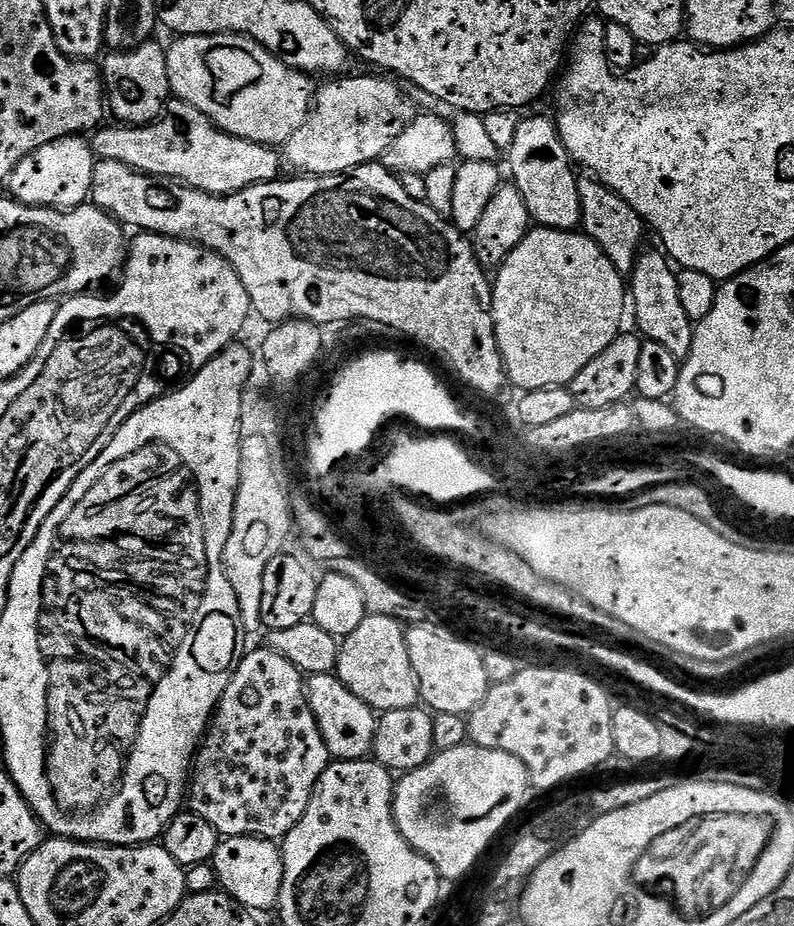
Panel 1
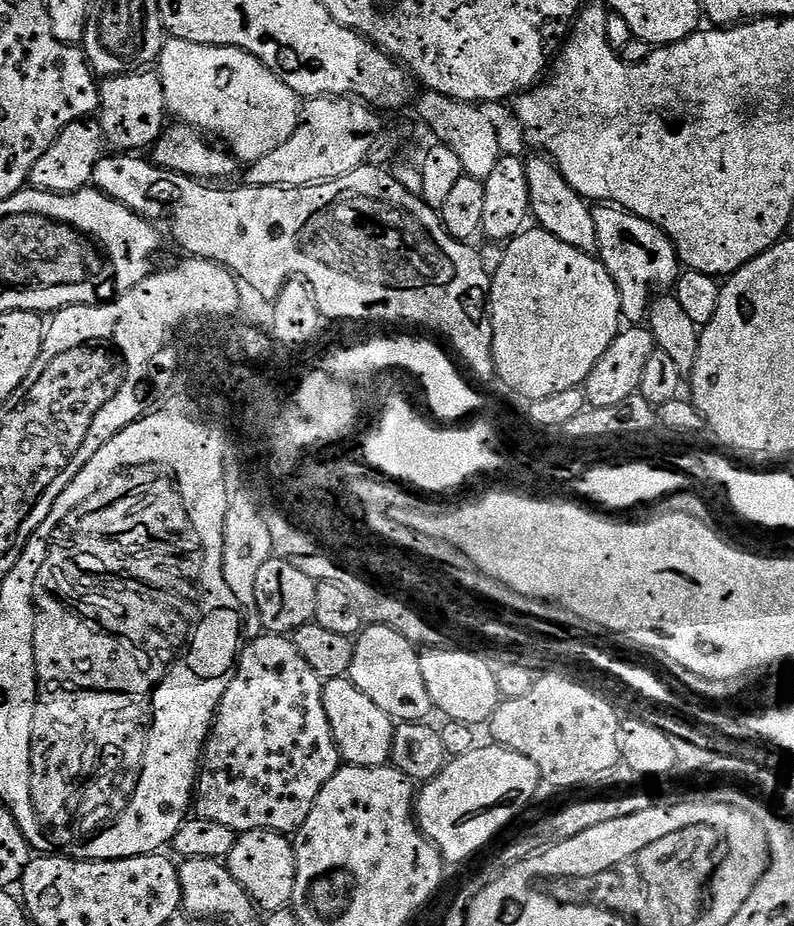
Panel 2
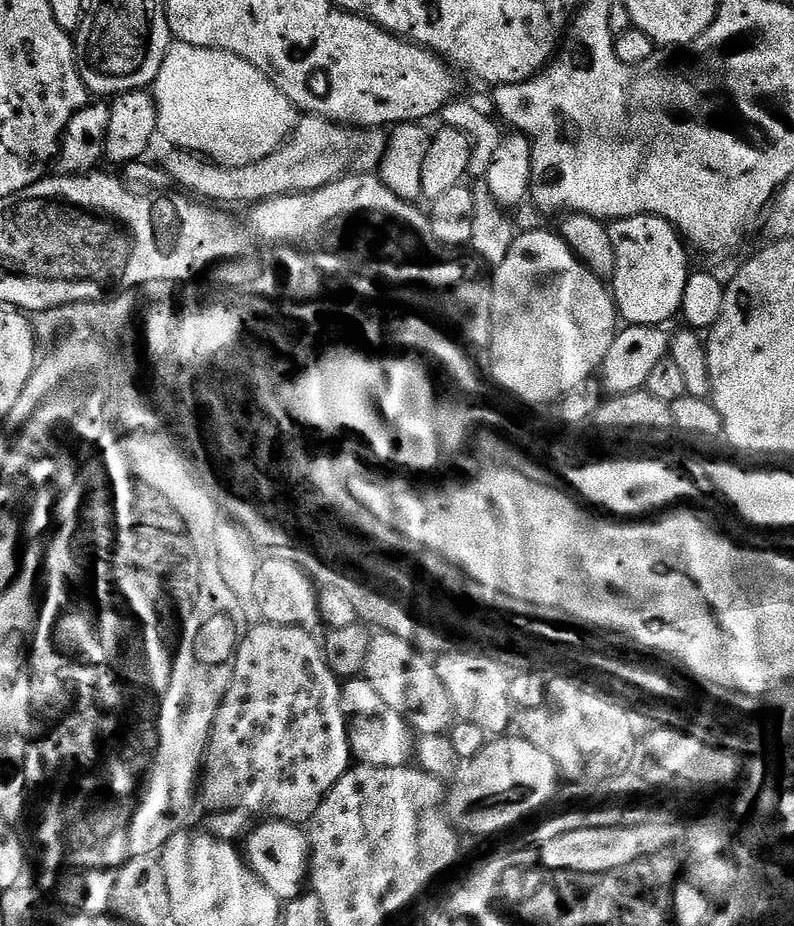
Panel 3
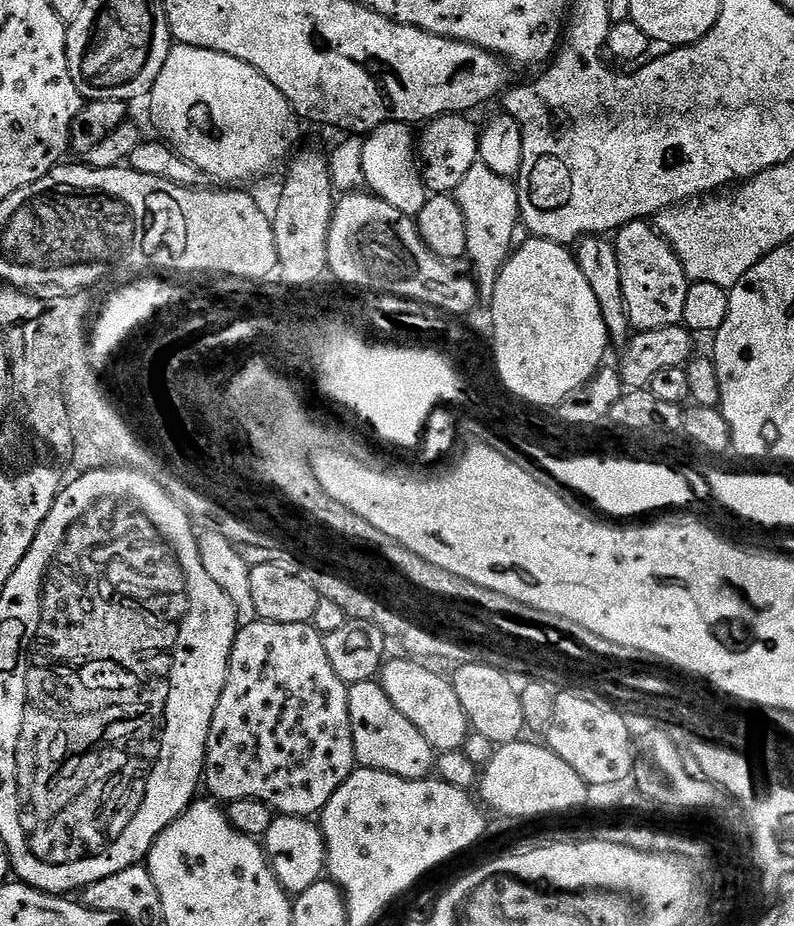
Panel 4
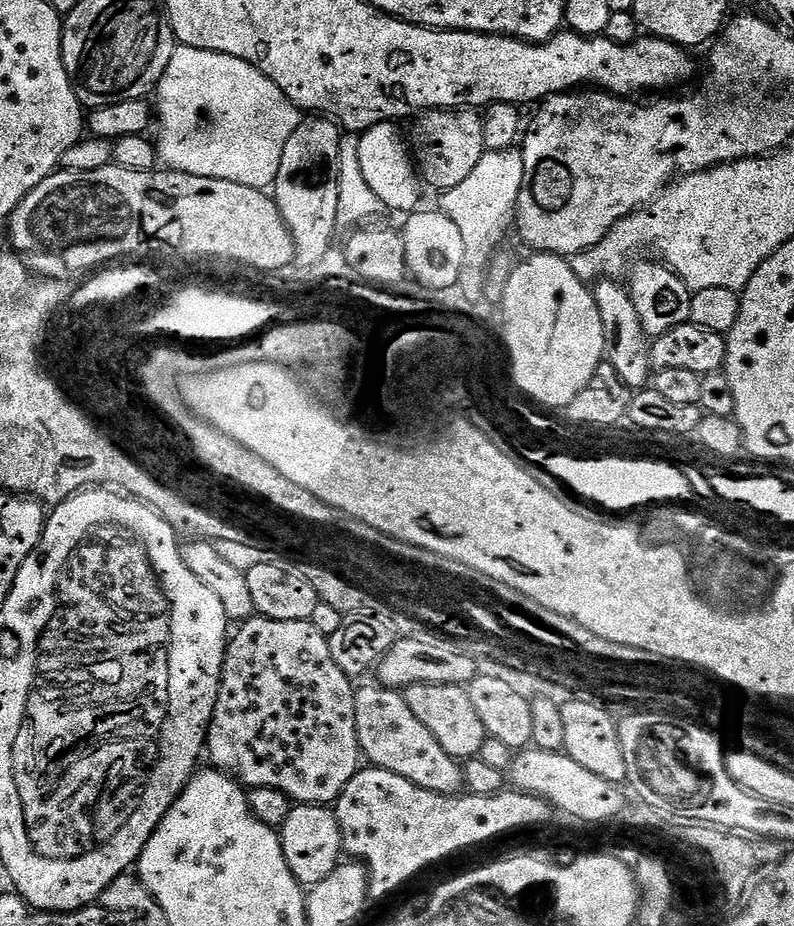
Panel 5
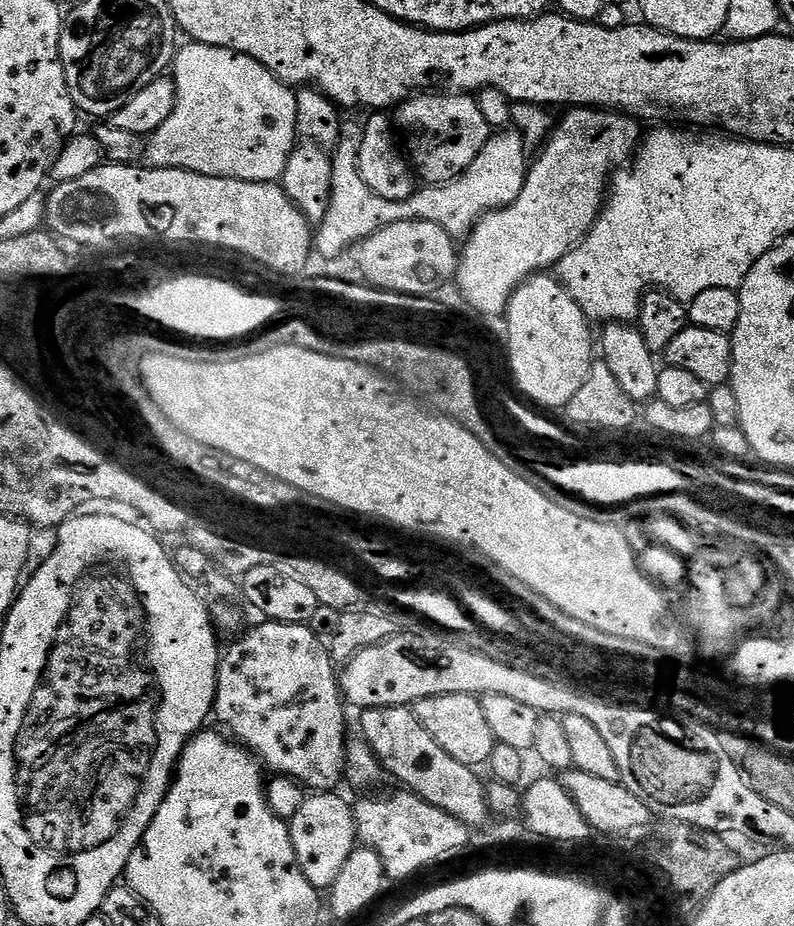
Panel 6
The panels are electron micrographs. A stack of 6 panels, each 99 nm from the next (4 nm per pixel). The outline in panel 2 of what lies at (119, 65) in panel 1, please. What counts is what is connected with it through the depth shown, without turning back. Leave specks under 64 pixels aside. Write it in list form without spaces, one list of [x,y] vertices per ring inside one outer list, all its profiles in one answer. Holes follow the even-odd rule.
[[[141,70],[139,72],[127,72],[124,76],[109,76],[99,81],[100,85],[100,106],[98,109],[98,119],[104,138],[109,149],[120,154],[136,154],[140,148],[151,149],[160,138],[160,133],[166,127],[164,116],[168,112],[166,98],[162,90],[162,82],[159,75],[152,70]]]

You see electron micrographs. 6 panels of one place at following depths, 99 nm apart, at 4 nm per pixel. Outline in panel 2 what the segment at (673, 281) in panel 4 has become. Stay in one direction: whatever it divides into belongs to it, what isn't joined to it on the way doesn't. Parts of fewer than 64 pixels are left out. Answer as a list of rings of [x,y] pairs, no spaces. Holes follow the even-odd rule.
[[[596,206],[592,213],[598,230],[598,258],[618,286],[620,315],[629,325],[639,325],[647,321],[648,310],[657,295],[667,293],[681,274],[676,245],[661,228],[624,208]]]

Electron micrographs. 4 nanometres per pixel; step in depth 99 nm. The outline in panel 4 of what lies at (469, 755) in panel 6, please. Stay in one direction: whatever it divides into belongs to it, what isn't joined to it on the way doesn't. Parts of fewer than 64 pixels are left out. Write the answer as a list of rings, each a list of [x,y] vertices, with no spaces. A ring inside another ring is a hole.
[[[389,659],[381,667],[378,677],[380,687],[390,698],[390,702],[394,702],[398,710],[402,710],[402,715],[410,722],[414,722],[415,728],[422,733],[422,738],[426,738],[426,742],[430,742],[430,746],[437,753],[463,749],[470,725],[466,718],[466,710],[462,710],[462,702],[454,690],[451,679],[447,675],[439,676],[432,669],[435,667],[419,659],[403,659]]]

